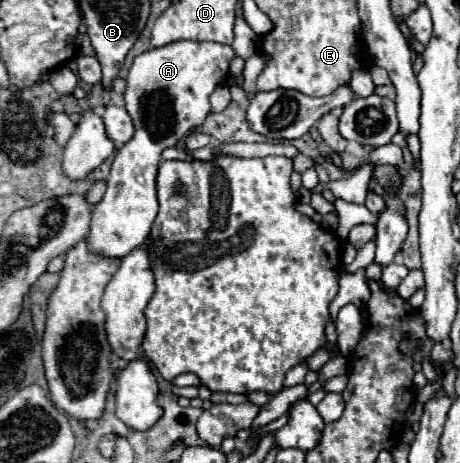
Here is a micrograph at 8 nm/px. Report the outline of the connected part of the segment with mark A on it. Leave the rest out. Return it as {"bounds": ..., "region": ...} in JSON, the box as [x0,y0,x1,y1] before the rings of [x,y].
{"bounds":[86,40,236,258],"region":[[[178,40],[160,48],[142,52],[132,62],[128,86],[124,92],[126,110],[134,120],[134,136],[118,152],[110,168],[104,198],[94,206],[90,234],[86,238],[90,250],[114,258],[124,258],[134,246],[140,246],[158,214],[156,174],[162,162],[162,150],[174,148],[190,132],[204,124],[212,112],[210,94],[216,86],[224,86],[230,78],[230,62],[236,56],[232,46],[220,42]]]}

